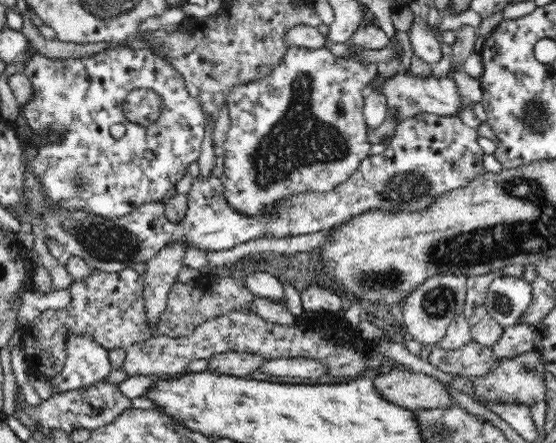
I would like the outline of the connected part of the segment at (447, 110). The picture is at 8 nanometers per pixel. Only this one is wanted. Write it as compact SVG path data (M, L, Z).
M400 68L396 75L386 79L386 83L380 87L380 92L386 97L387 110L394 108L398 112L396 113L396 120L398 122L405 121L414 115L422 113L454 117L467 104L467 101L464 101L464 98L460 96L458 87L451 78L420 77L420 75L412 75L410 71L406 72L402 68Z

